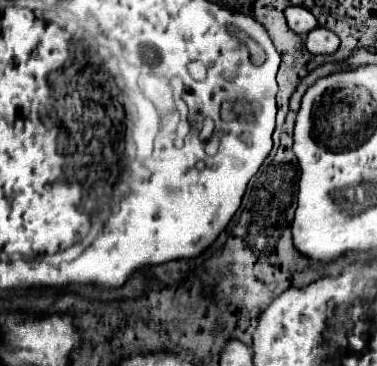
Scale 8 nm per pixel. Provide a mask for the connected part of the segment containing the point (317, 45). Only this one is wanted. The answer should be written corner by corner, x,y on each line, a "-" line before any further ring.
323,27
313,29
313,33
307,33
305,37
305,47
313,53
313,55
333,55
339,49
339,37

